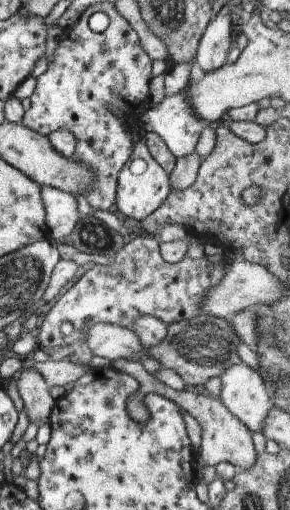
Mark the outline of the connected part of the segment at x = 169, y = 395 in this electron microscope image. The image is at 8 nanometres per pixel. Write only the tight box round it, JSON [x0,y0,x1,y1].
[110,358,258,471]

